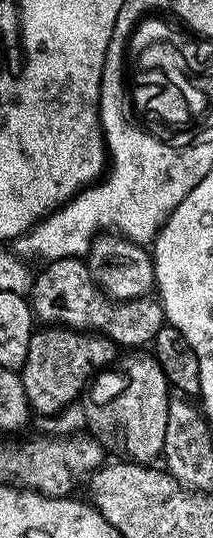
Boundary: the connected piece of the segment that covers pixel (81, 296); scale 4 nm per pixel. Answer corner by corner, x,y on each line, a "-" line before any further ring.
84,258
51,259
42,267
45,268
36,272
31,288
33,314
40,322
42,319
42,324
106,335
121,349
148,348
159,329
166,326
165,310
160,298
147,294
124,301
110,299
97,287

